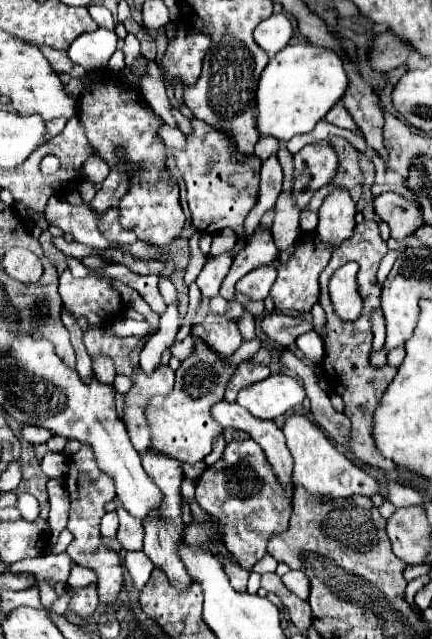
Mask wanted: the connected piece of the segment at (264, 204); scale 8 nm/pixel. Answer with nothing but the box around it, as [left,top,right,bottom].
[245,156,283,238]

